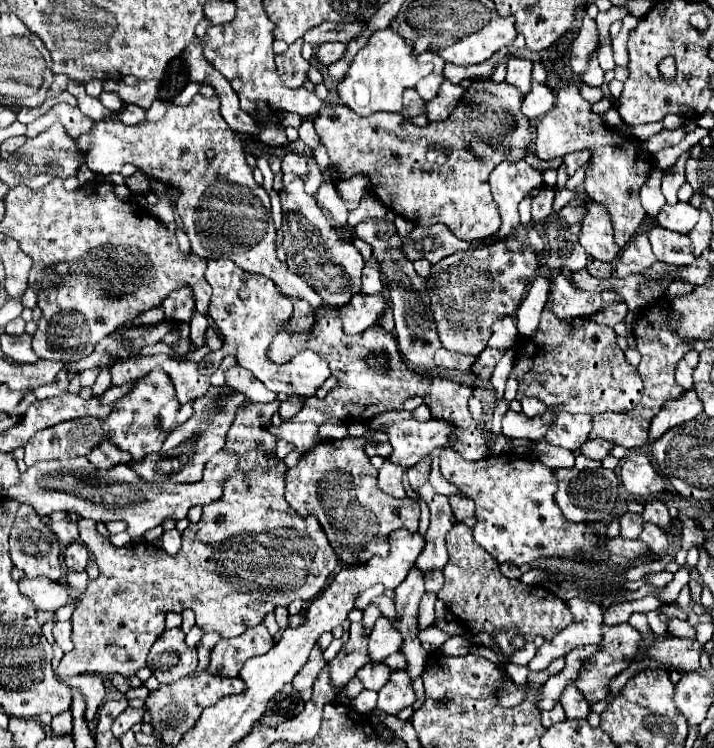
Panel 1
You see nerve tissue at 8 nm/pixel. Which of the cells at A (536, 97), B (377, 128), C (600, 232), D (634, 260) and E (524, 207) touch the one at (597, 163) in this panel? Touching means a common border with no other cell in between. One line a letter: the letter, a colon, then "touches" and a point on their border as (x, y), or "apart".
A: touches (550, 109)
B: touches (532, 135)
C: touches (610, 220)
D: touches (629, 240)
E: apart

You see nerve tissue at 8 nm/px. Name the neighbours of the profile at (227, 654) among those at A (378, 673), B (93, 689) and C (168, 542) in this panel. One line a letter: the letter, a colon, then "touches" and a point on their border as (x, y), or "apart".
A: apart
B: apart
C: apart

